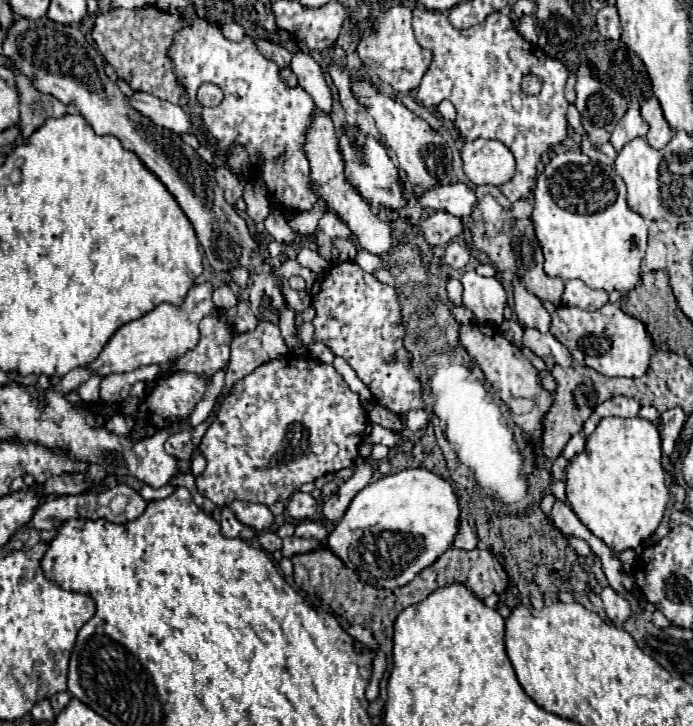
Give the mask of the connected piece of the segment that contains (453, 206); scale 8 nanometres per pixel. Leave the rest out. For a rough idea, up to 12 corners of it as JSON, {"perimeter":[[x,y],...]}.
{"perimeter":[[457,182],[431,188],[419,200],[425,208],[465,220],[477,196]]}

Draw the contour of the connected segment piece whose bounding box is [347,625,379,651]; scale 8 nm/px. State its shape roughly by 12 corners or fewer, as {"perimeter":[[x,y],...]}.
{"perimeter":[[350,626],[347,633],[371,650],[379,646],[368,627]]}

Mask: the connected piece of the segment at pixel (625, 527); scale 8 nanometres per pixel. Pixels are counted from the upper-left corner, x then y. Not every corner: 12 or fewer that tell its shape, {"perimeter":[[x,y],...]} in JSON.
{"perimeter":[[603,418],[571,460],[575,516],[613,552],[669,502],[657,426]]}

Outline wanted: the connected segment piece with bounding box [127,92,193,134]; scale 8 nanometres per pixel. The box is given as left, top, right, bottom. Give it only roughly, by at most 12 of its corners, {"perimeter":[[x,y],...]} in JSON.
{"perimeter":[[133,92],[127,100],[141,116],[177,134],[193,130],[181,106]]}

